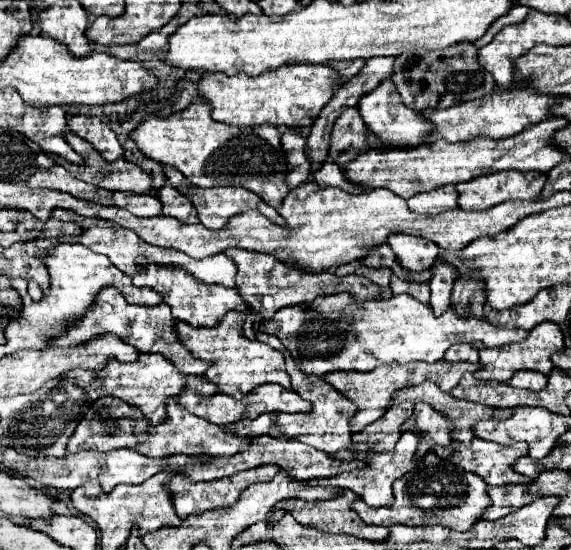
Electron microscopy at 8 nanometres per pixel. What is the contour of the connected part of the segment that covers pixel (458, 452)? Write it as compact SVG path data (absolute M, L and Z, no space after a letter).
M474 438L470 446L454 446L450 460L462 466L466 472L474 472L490 486L500 484L530 484L532 480L514 470L514 462L528 454L528 444L518 442L514 446L502 446L496 442Z

